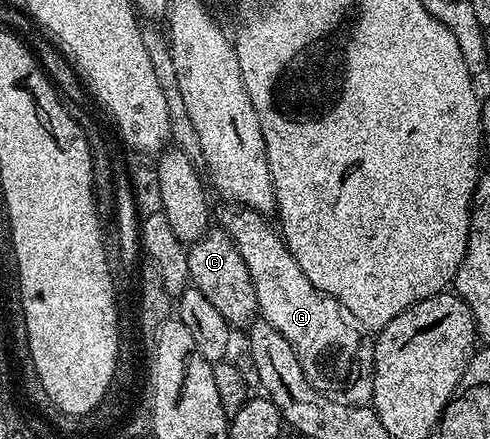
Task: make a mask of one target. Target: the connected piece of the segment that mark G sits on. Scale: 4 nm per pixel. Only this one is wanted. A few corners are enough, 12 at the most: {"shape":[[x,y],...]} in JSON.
{"shape":[[252,209],[219,221],[257,312],[303,375],[345,405],[373,400],[362,330],[303,275]]}

